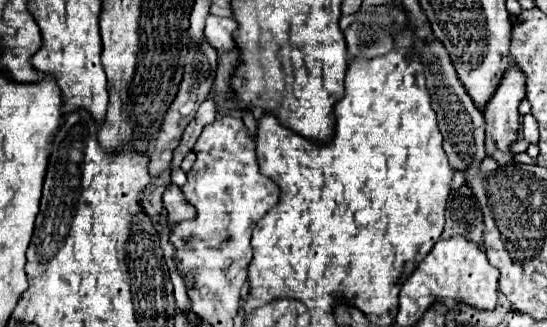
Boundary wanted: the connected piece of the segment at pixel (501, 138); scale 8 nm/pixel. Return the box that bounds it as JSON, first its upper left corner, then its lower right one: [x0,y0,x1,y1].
[483,64,525,164]

